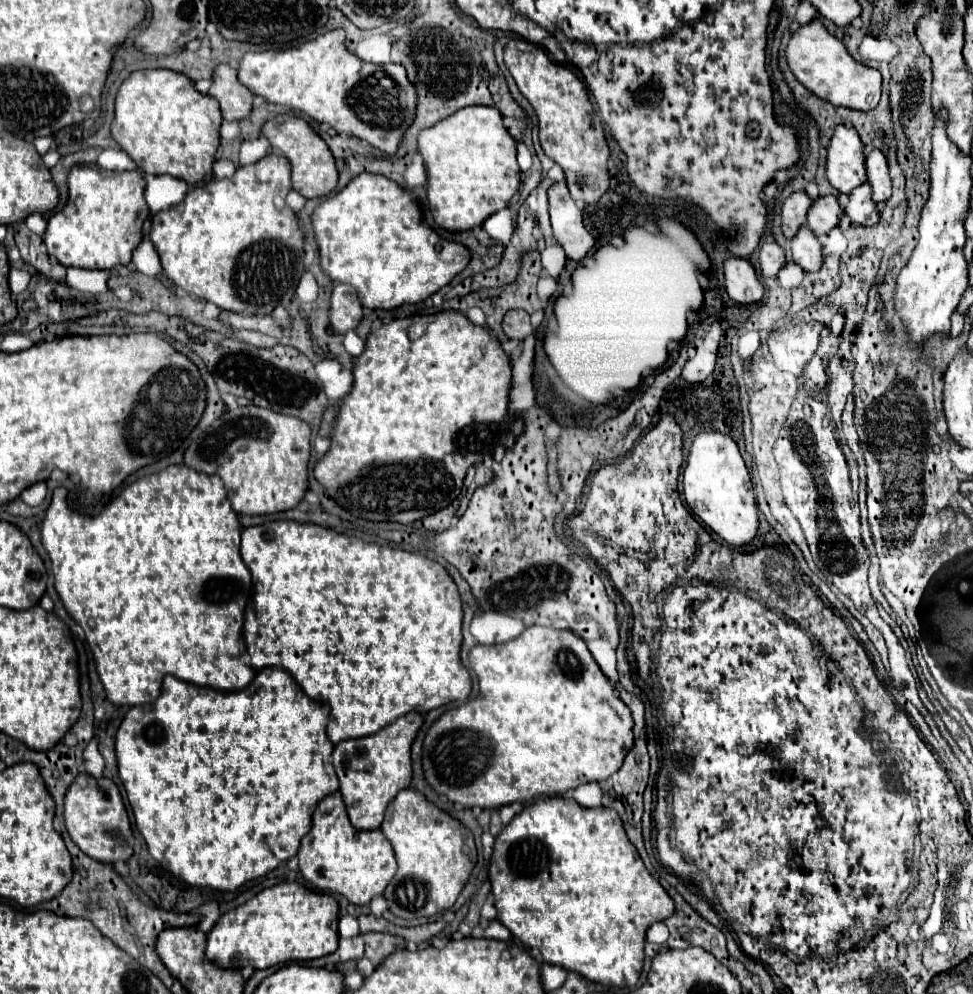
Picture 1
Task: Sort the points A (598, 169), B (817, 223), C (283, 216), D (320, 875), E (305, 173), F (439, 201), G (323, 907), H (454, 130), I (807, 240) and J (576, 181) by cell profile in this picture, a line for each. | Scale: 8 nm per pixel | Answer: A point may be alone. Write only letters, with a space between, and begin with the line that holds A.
A J
B
C
D
E
F H
G
I

